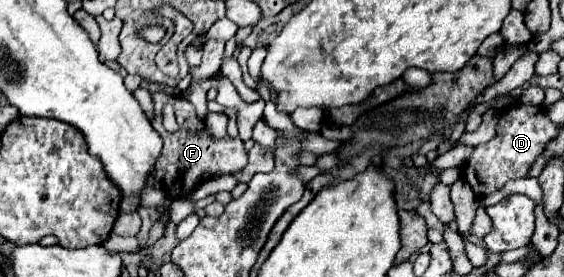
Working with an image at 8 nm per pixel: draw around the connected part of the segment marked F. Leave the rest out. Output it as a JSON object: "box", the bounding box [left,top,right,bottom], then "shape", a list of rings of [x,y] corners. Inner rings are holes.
{"box":[152,93,248,197],"shape":[[[156,93],[156,95],[152,95],[152,99],[156,103],[154,129],[164,139],[164,149],[156,161],[156,169],[164,169],[164,185],[166,185],[166,191],[170,197],[180,197],[184,193],[190,193],[204,179],[206,171],[210,171],[212,177],[218,177],[218,175],[228,175],[228,173],[240,171],[248,163],[248,155],[246,155],[246,149],[244,149],[244,143],[240,137],[236,137],[236,139],[224,137],[222,141],[210,141],[210,133],[204,127],[204,123],[196,117],[196,111],[190,101],[180,99],[180,97],[168,97],[166,93]],[[164,103],[170,103],[174,107],[176,121],[182,129],[178,129],[174,133],[168,133],[162,129],[162,105]]]}

